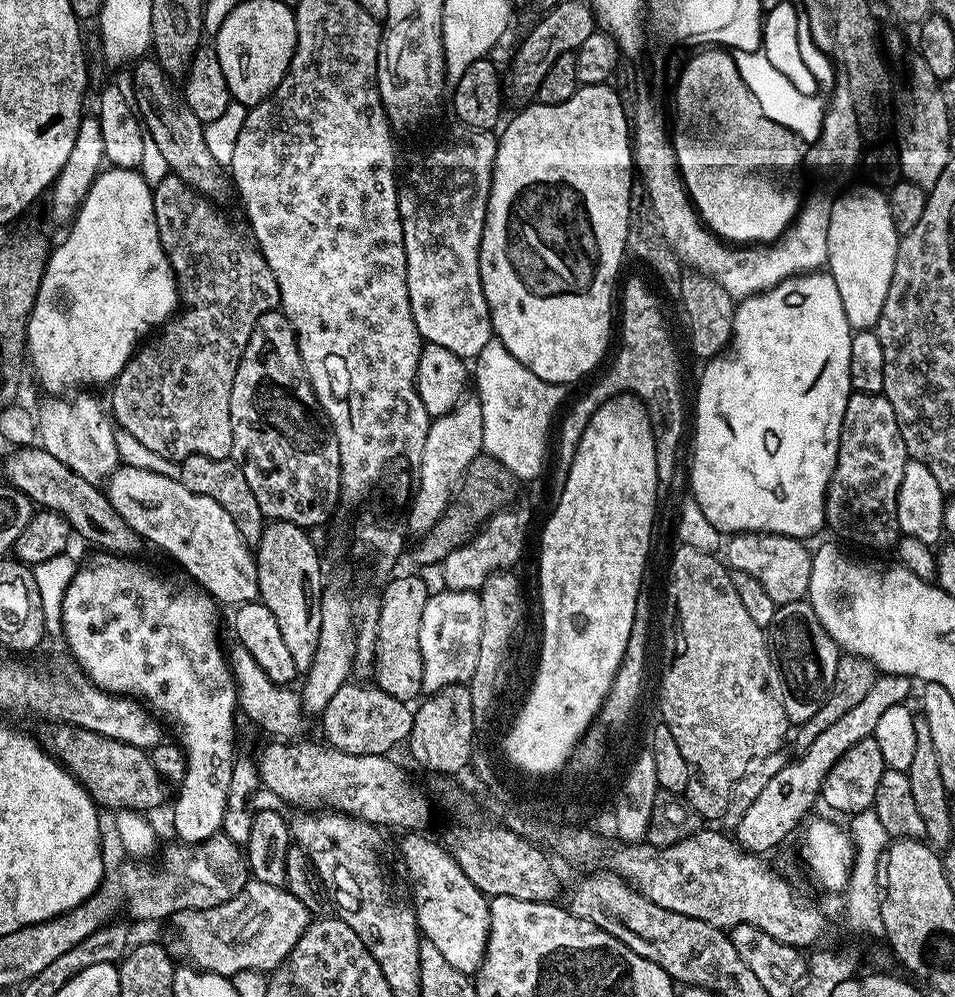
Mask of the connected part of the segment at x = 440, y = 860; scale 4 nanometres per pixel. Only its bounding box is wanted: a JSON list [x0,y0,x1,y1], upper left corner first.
[400,830,490,977]

